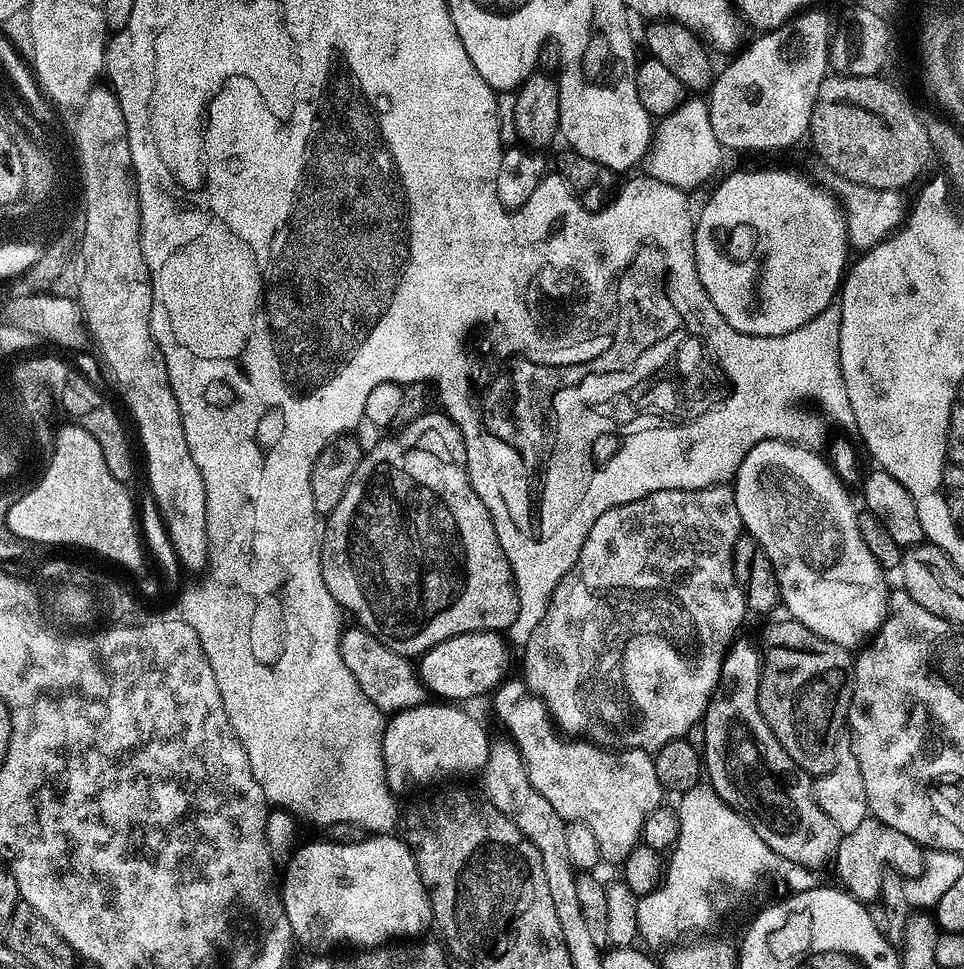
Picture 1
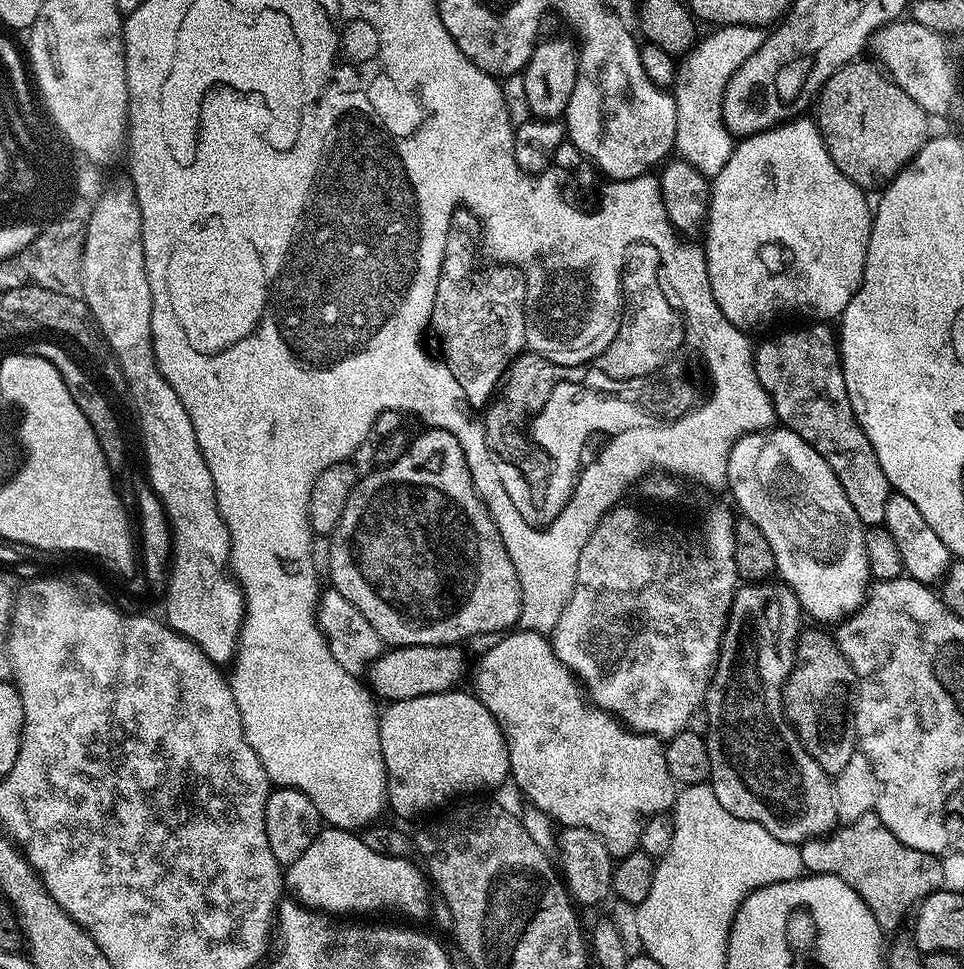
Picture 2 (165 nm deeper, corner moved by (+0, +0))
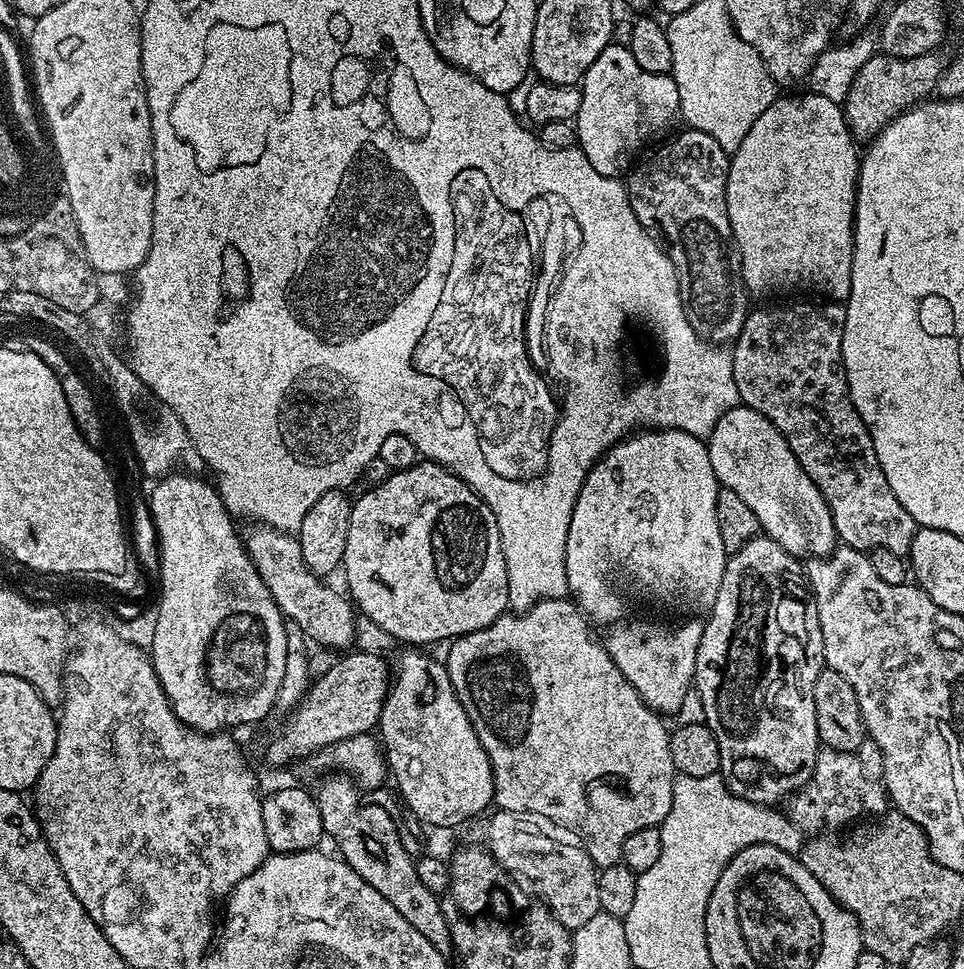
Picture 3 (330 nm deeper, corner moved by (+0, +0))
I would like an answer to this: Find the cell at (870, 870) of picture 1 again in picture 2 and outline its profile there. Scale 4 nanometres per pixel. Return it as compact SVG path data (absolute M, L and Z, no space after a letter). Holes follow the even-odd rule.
M874 814L841 823L827 835L816 836L799 845L799 850L809 873L842 878L842 882L866 902L885 933L894 931L907 916L909 919L921 900L944 887L941 857L898 842Z

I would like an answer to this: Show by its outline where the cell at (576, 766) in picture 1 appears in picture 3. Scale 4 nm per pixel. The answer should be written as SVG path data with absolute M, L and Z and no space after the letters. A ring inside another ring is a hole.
M571 599L539 600L532 608L519 614L505 614L498 617L490 626L465 636L458 636L447 645L448 660L446 667L448 677L454 686L454 694L458 702L462 702L462 710L466 710L466 718L470 718L470 726L474 726L474 734L478 734L478 742L482 742L482 750L490 758L492 777L494 778L494 804L502 812L529 812L542 814L562 826L571 828L579 836L584 849L596 863L597 869L609 868L620 863L622 842L635 834L637 830L646 830L663 824L666 814L670 814L670 802L674 798L674 782L678 775L674 762L670 758L670 728L664 725L659 715L649 708L645 700L626 682L622 670L614 666L610 654L603 643L588 629L590 620Z

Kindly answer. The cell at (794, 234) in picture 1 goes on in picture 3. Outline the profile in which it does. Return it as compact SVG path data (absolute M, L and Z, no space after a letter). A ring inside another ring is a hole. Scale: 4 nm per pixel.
M805 91L805 96L781 95L750 126L750 134L742 138L742 146L731 153L728 162L728 181L726 182L726 210L730 214L730 226L736 239L736 249L740 252L740 265L744 275L744 287L753 293L773 288L776 292L813 292L813 297L827 298L832 302L847 301L852 285L852 223L856 217L856 183L860 177L861 153L856 153L857 141L848 128L843 107L839 103L824 98L817 92Z

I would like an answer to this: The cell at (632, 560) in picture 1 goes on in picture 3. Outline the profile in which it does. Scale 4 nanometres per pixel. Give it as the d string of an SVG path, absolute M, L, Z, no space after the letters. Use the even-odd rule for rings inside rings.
M688 618L685 624L677 628L663 628L660 624L647 624L644 620L632 620L616 622L611 625L608 637L603 637L602 643L614 666L622 670L626 682L638 690L638 694L645 700L649 708L657 714L676 714L686 699L688 692L693 691L696 678L696 659L698 658L698 646L702 642L704 633L704 620L700 618Z

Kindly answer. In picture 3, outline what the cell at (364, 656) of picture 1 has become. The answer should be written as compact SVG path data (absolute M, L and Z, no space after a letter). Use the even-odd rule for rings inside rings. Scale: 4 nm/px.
M252 526L243 537L244 547L254 562L262 582L270 590L280 613L304 633L309 641L317 640L328 648L348 650L356 639L357 609L343 591L335 592L321 577L315 576L302 558L302 546L295 535L276 528Z

